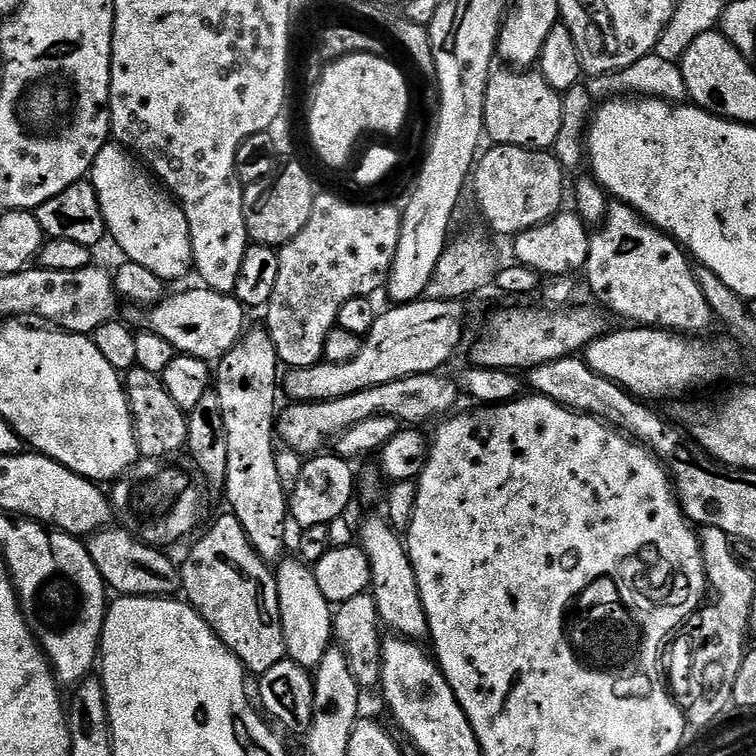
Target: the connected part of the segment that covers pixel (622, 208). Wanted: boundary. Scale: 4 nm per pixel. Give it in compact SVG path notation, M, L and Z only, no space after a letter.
M616 202L609 207L608 216L596 233L591 237L586 273L588 272L588 284L592 287L593 294L606 307L625 316L633 325L662 328L677 334L704 334L700 332L706 331L714 323L713 312L700 289L697 273L688 265L689 257L685 249L667 232L648 223L630 205Z

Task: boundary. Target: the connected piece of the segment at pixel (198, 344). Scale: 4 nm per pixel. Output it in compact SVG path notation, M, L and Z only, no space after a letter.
M197 286L178 294L165 295L164 301L174 305L174 326L168 341L177 353L199 360L218 362L232 347L240 343L246 332L246 325L244 326L246 309L235 295Z

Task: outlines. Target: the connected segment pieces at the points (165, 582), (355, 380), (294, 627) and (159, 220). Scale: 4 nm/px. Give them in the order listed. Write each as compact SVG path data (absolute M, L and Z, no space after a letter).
M116 526L101 528L100 531L87 537L86 547L94 566L98 566L98 574L102 574L105 585L113 593L120 596L166 596L172 598L181 591L181 569L164 553L167 551L144 543L139 536L134 536L127 530L121 530Z
M421 298L389 307L389 312L377 315L374 326L363 337L358 354L350 362L321 362L313 368L293 368L285 380L283 377L283 395L285 392L292 402L337 400L407 376L439 373L464 340L464 306L458 300Z
M300 558L288 559L281 559L274 568L280 621L284 631L284 651L287 659L295 664L315 670L334 644L334 608L322 590L318 590L315 571Z
M116 142L105 144L92 163L90 183L102 206L107 235L116 239L117 246L128 255L125 257L131 263L146 266L146 270L158 274L158 278L165 282L180 280L187 272L193 271L192 239L186 214L179 203L141 167L129 149Z

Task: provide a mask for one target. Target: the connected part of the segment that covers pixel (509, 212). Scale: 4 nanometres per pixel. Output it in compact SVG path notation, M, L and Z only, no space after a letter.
M498 144L489 149L475 165L474 184L476 180L480 212L498 235L515 238L534 224L545 224L561 211L566 171L551 151L509 144Z

